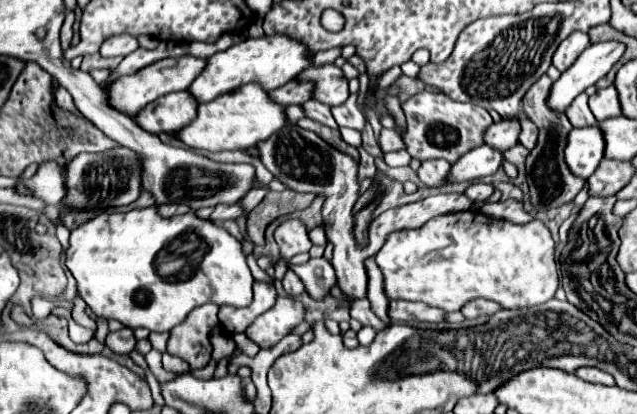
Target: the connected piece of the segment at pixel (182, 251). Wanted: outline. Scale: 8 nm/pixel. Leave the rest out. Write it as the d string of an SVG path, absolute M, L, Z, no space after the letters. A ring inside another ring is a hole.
M155 207L149 209L133 209L127 213L99 213L95 219L87 221L85 225L81 225L79 229L71 231L71 247L67 249L67 261L65 261L67 269L73 273L73 277L77 279L77 287L79 287L79 297L93 309L95 315L105 317L105 319L117 319L121 321L125 327L145 327L149 331L171 331L175 325L183 323L185 317L199 305L205 303L215 303L215 305L233 305L233 307L247 307L251 303L253 297L253 275L251 269L247 265L245 253L243 253L243 245L241 241L237 241L229 231L225 231L223 227L215 225L211 219L199 219L193 211L179 215L179 217L171 217L171 219L163 219ZM185 261L193 261L193 277L173 277L177 275L179 267L185 265Z

